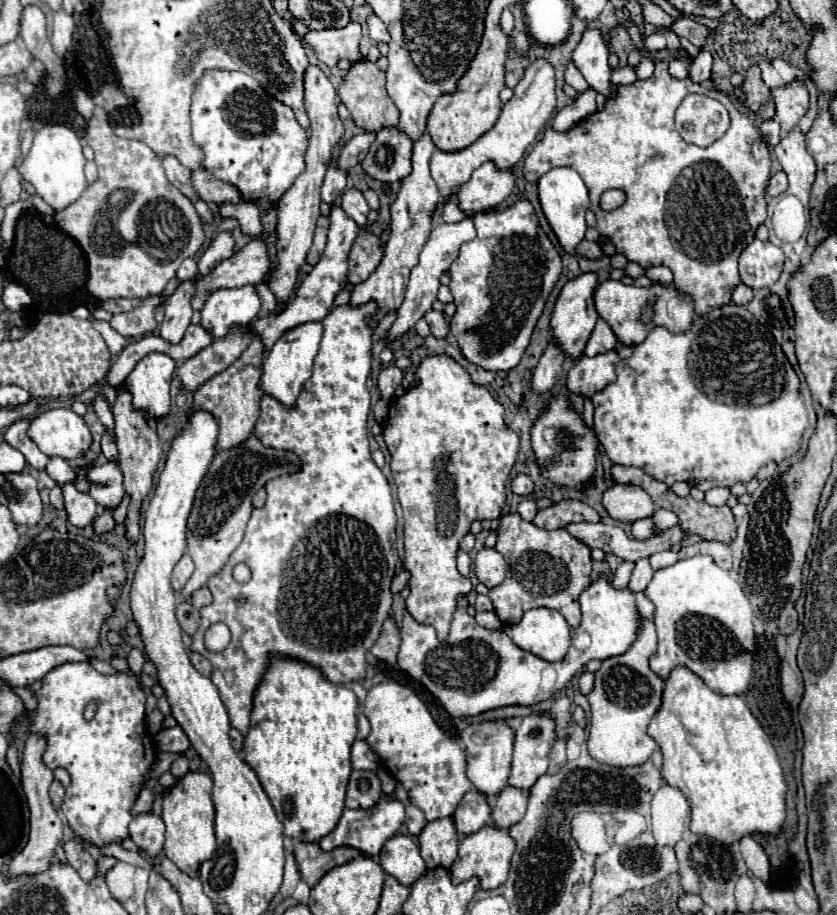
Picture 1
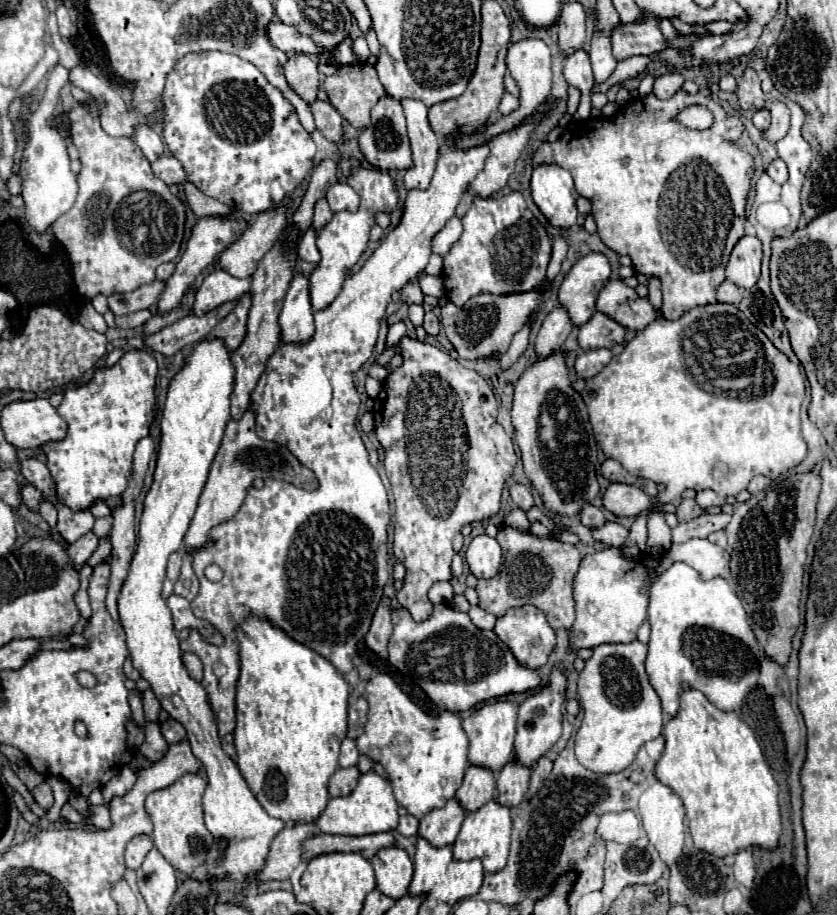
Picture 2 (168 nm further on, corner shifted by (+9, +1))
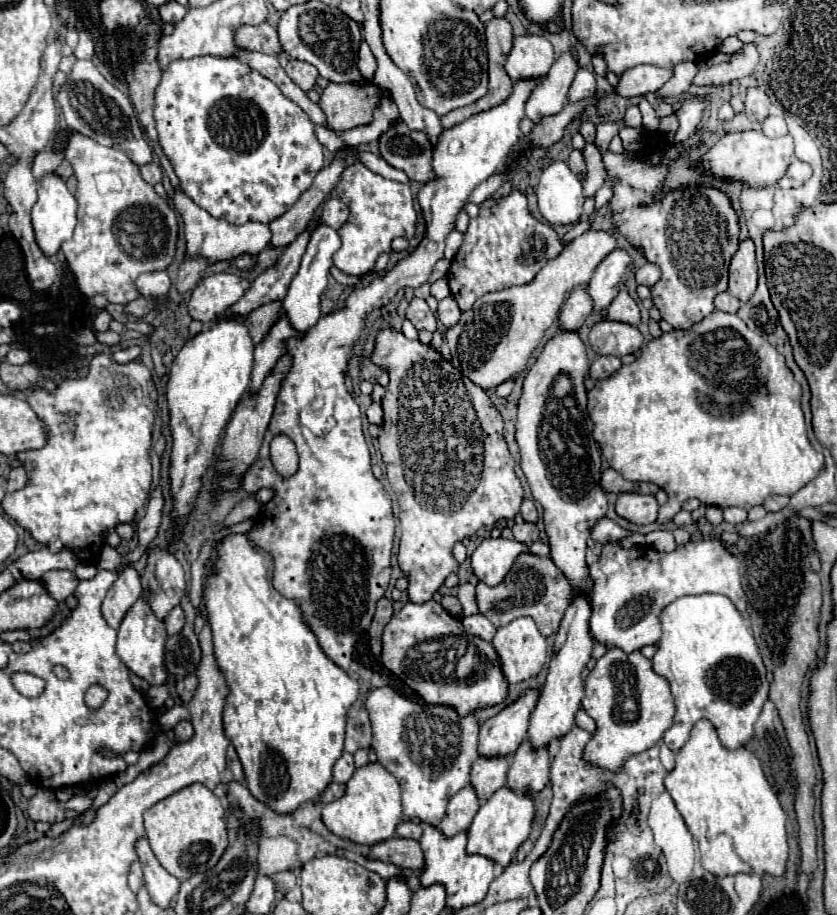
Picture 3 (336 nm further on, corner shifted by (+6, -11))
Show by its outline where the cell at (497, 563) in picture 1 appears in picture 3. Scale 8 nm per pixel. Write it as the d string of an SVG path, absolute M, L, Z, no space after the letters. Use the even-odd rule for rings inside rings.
M503 536L487 538L475 548L471 556L471 566L481 582L497 586L505 578L517 556L525 552L529 552L529 548L517 540L509 540Z

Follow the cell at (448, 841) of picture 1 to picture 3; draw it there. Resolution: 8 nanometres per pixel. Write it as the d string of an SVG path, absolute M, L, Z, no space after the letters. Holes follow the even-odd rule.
M471 784L461 788L455 796L451 796L447 804L447 814L441 820L439 828L443 834L457 834L459 830L467 830L479 810L481 802L477 798L477 792Z

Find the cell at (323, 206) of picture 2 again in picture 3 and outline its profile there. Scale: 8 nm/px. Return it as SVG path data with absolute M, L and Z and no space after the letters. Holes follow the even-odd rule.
M317 226L313 232L311 232L311 240L307 244L307 250L301 258L301 266L299 266L299 272L295 274L295 278L291 280L291 286L289 286L289 292L287 296L283 298L283 310L287 312L287 318L291 322L291 326L299 332L307 332L311 326L317 324L317 320L321 318L321 310L319 310L319 302L321 302L321 296L325 294L327 290L327 276L329 276L329 270L333 266L333 260L331 256L341 248L341 238L337 234L337 230L329 228L329 226Z

